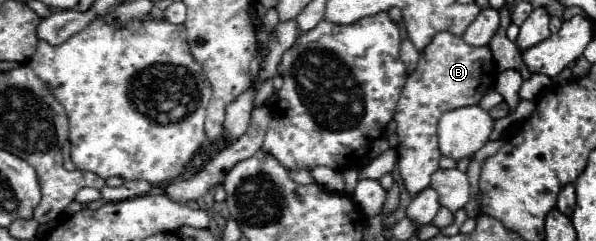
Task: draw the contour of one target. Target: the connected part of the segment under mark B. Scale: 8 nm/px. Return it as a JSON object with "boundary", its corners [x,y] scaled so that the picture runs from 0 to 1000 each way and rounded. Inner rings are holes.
{"boundary":[[[735,137],[725,178],[705,220],[698,295],[681,328],[671,419],[664,436],[664,560],[668,560],[668,701],[671,734],[691,817],[721,768],[721,734],[735,710],[735,494],[742,469],[802,436],[802,419],[832,344],[832,261],[819,195],[792,195],[758,137]]]}

